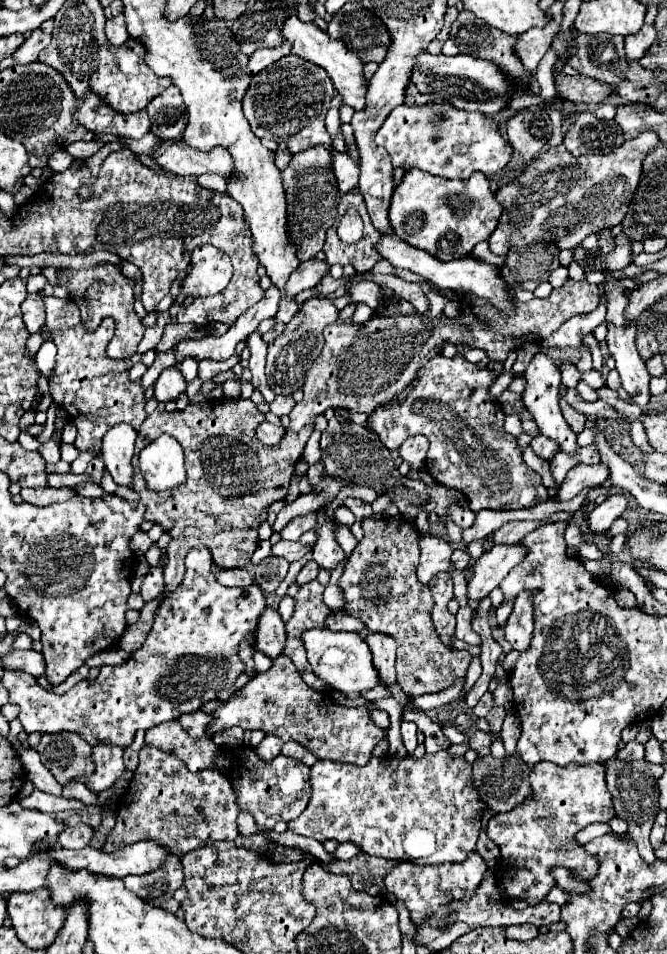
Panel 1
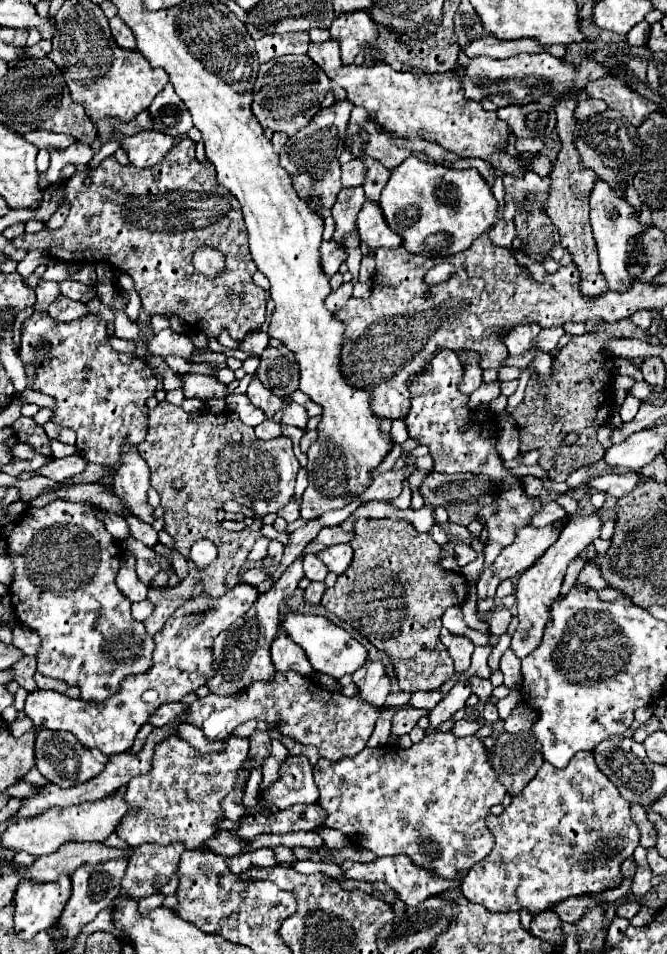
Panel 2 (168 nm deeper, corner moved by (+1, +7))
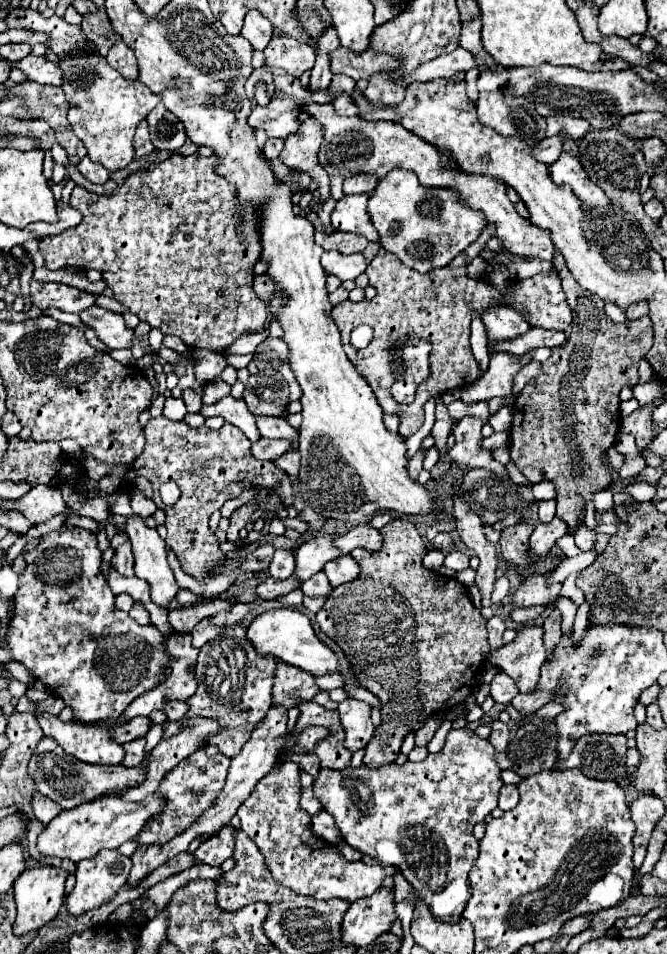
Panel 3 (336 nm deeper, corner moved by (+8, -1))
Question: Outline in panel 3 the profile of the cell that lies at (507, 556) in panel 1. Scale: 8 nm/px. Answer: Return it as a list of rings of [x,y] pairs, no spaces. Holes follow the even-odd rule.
[[[555,516],[551,522],[547,522],[547,524],[539,522],[539,524],[535,526],[533,536],[531,536],[531,550],[533,550],[533,554],[535,554],[537,558],[547,556],[549,550],[555,546],[555,542],[557,542],[561,536],[565,536],[567,532],[569,532],[569,526],[567,526],[561,518],[557,518],[557,516]]]

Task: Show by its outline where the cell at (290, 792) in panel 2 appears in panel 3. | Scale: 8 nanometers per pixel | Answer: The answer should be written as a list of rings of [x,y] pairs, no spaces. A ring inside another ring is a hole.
[[[301,772],[301,808],[303,810],[307,810],[311,816],[313,814],[319,814],[321,810],[323,810],[323,806],[321,806],[321,802],[313,796],[313,776],[309,776],[309,774],[305,774],[305,772]]]

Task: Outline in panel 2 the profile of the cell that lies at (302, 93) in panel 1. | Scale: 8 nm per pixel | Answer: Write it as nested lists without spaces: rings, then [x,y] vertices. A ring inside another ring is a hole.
[[[306,54],[272,58],[270,62],[260,64],[254,86],[252,112],[262,128],[270,128],[272,132],[284,132],[288,134],[288,138],[294,138],[320,110],[320,104],[326,98],[330,86],[332,80]]]

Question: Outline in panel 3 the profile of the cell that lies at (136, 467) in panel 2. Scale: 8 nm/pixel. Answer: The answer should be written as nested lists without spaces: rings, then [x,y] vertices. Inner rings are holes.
[[[139,516],[127,518],[127,534],[133,544],[135,576],[149,584],[151,600],[157,606],[169,608],[179,592],[179,584],[167,562],[165,542],[159,538],[157,530],[147,528],[145,520]]]

